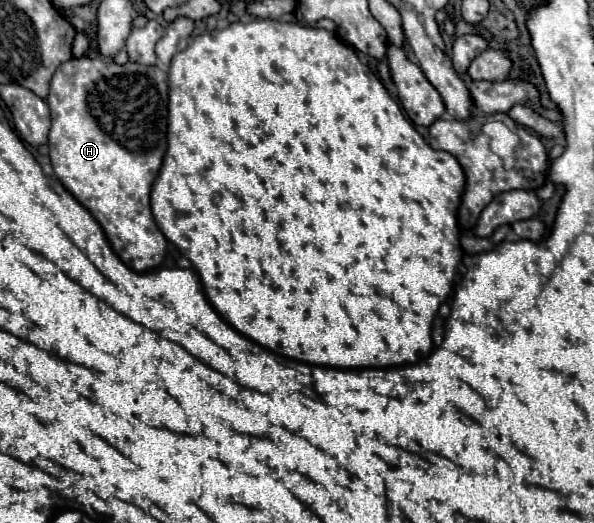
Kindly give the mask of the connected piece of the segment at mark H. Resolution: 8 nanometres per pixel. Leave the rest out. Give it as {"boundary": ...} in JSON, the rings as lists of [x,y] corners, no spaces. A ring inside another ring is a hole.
{"boundary":[[[72,58],[60,64],[50,80],[48,108],[52,116],[48,148],[54,176],[94,216],[112,250],[128,268],[136,272],[160,268],[166,238],[152,218],[150,188],[166,152],[166,72],[134,62],[118,66],[102,58]]]}

